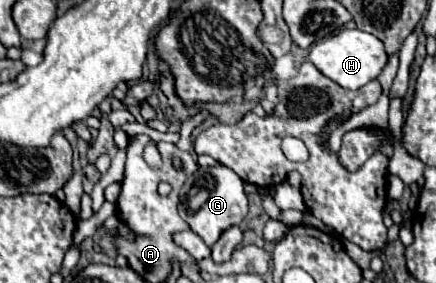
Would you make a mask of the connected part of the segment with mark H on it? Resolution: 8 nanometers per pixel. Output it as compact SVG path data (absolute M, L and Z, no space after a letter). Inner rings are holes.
M354 28L354 30L342 30L336 36L316 42L308 54L308 62L312 62L324 76L334 80L342 88L358 90L364 84L368 84L370 80L378 78L378 74L382 72L382 68L388 62L388 56L386 56L384 44L376 36Z

